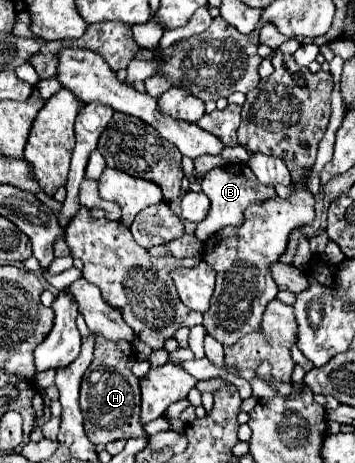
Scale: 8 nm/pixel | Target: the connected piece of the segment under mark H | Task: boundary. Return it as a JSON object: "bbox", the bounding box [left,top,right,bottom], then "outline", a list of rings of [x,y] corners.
{"bbox":[80,337,144,445],"outline":[[[96,337],[94,359],[82,377],[80,389],[80,409],[84,413],[86,437],[94,445],[144,435],[144,429],[138,425],[140,383],[132,373],[134,361],[136,361],[134,349],[132,345],[126,345],[126,341],[112,343],[106,341],[104,337]]]}

